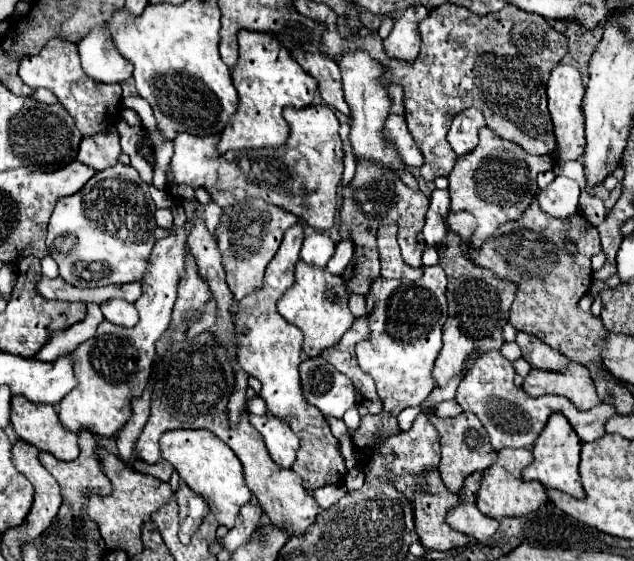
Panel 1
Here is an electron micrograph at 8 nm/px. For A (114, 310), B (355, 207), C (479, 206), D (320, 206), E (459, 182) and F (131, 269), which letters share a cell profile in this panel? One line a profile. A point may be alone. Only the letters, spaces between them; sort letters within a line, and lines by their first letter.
A
B
C E
D
F

